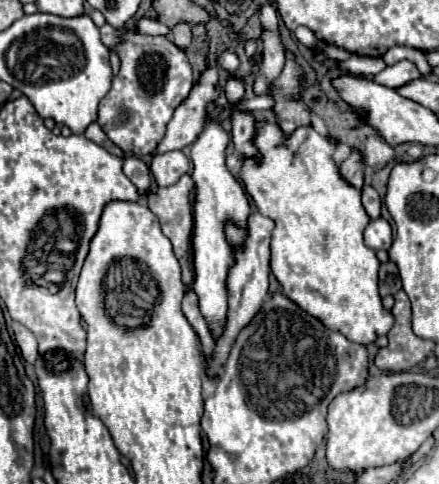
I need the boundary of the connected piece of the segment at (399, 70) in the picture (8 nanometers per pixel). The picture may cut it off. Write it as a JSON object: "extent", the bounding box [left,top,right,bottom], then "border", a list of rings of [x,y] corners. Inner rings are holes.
{"extent":[374,61,420,89],"border":[[[398,61],[398,63],[386,67],[384,71],[380,71],[378,75],[374,75],[374,81],[396,89],[398,85],[404,85],[404,83],[418,79],[418,77],[420,77],[420,71],[416,69],[416,65],[412,61]]]}

